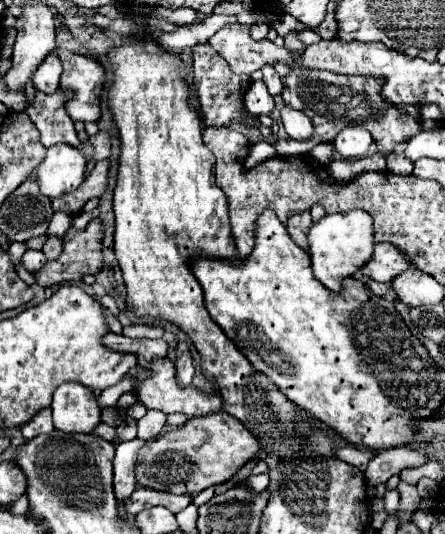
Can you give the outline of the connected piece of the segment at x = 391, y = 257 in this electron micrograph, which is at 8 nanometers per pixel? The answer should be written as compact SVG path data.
M376 244L374 258L362 268L362 274L376 282L392 282L398 274L410 268L408 258L392 244Z

